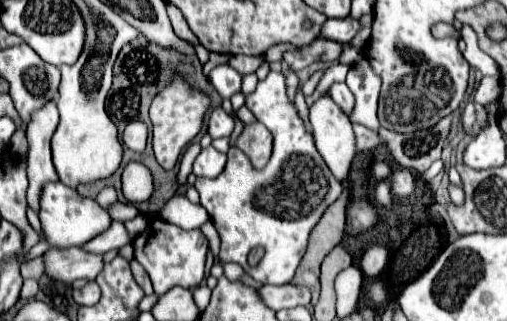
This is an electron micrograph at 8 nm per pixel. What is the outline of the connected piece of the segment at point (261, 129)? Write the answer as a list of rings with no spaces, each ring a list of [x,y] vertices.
[[[253,121],[253,123],[247,123],[243,133],[237,137],[237,143],[235,143],[247,157],[251,157],[253,165],[259,169],[263,167],[269,157],[271,157],[271,149],[273,149],[273,137],[269,133],[269,129],[259,123],[259,121]]]

